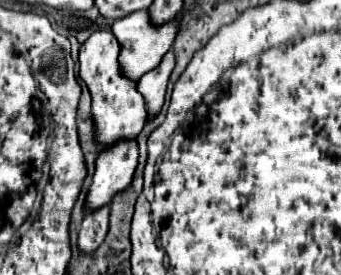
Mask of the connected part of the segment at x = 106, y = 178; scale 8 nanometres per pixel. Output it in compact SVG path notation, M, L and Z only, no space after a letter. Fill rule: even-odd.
M119 141L97 157L93 181L85 197L85 215L109 205L115 193L131 185L137 157L139 151L135 141Z

